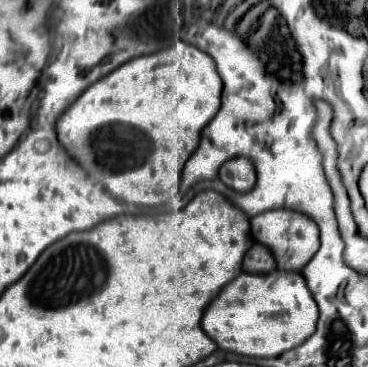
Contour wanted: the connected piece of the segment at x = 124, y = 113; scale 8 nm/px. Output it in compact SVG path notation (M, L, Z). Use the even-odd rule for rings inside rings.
M177 39L169 51L135 57L85 89L57 119L55 131L69 157L75 159L89 177L103 183L113 197L125 203L153 207L171 201L179 193L183 165L197 149L201 129L213 119L219 105L221 79L213 59L201 49Z

